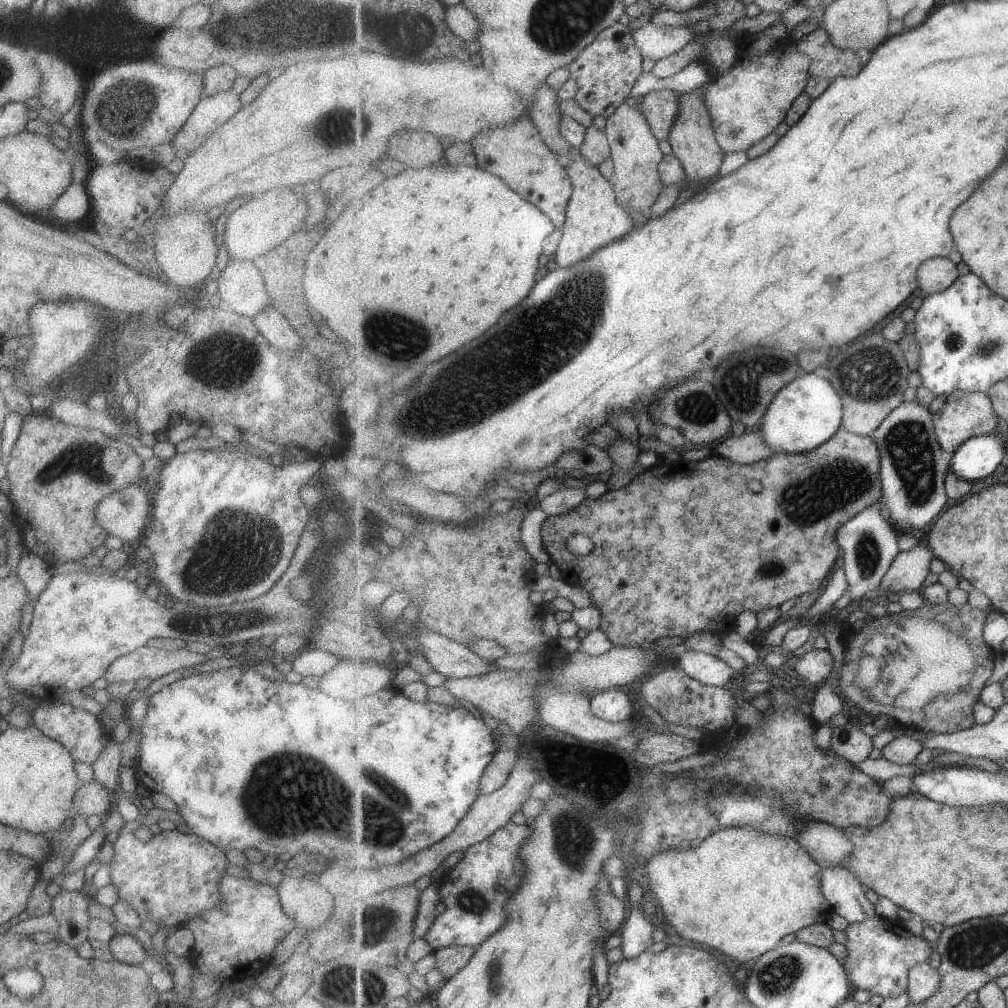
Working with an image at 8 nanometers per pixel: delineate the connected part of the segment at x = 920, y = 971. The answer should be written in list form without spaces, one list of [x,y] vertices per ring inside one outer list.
[[[932,964],[917,965],[910,975],[910,1005],[927,1003],[941,989],[943,978],[939,969]]]

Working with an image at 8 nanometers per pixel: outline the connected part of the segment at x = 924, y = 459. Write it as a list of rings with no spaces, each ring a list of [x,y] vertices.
[[[919,401],[905,402],[899,406],[878,428],[873,437],[878,441],[883,459],[882,478],[885,488],[884,502],[891,511],[891,520],[900,532],[911,532],[934,524],[948,506],[950,497],[947,491],[947,476],[952,470],[951,455],[948,455],[940,442],[934,415]]]

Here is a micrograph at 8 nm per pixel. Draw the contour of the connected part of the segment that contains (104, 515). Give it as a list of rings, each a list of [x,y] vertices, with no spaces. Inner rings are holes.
[[[128,485],[105,496],[96,505],[95,521],[108,536],[117,536],[126,545],[141,536],[151,519],[151,502],[140,485]]]

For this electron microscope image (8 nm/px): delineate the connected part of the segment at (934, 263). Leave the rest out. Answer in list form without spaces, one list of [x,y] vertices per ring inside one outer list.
[[[948,257],[931,258],[919,270],[921,288],[930,295],[948,290],[960,277],[958,265]]]

